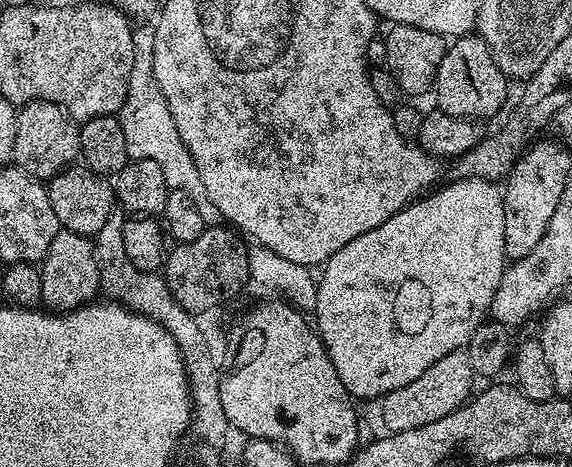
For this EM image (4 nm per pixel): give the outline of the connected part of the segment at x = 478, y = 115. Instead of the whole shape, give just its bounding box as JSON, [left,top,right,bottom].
[435,33,507,121]

